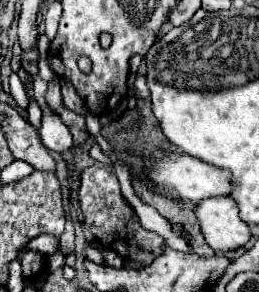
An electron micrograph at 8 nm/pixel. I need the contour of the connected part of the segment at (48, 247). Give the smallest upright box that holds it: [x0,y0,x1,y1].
[19,234,59,258]

